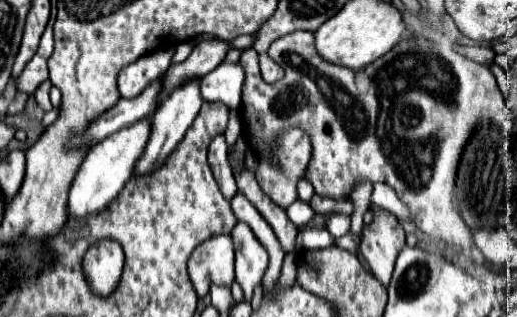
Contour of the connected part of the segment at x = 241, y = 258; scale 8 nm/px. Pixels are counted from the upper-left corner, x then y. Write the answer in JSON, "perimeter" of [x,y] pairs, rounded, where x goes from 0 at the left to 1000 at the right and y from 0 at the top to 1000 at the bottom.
{"perimeter":[[[462,697],[451,729],[447,754],[455,767],[455,868],[458,893],[466,899],[474,924],[474,950],[485,950],[489,912],[505,899],[513,836],[516,836],[516,798],[509,773],[489,748],[489,729],[478,703]]]}

